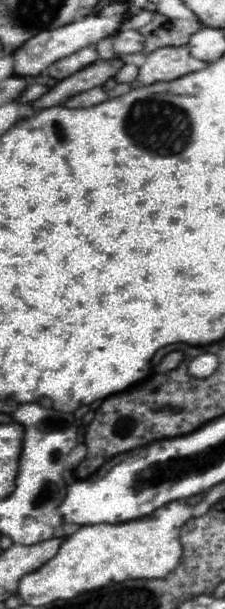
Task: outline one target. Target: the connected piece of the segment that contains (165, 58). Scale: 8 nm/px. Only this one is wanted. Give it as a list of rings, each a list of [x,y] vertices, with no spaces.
[[[160,47],[152,51],[138,73],[140,85],[152,85],[158,81],[174,81],[182,75],[204,69],[208,63],[190,55],[186,47]]]

